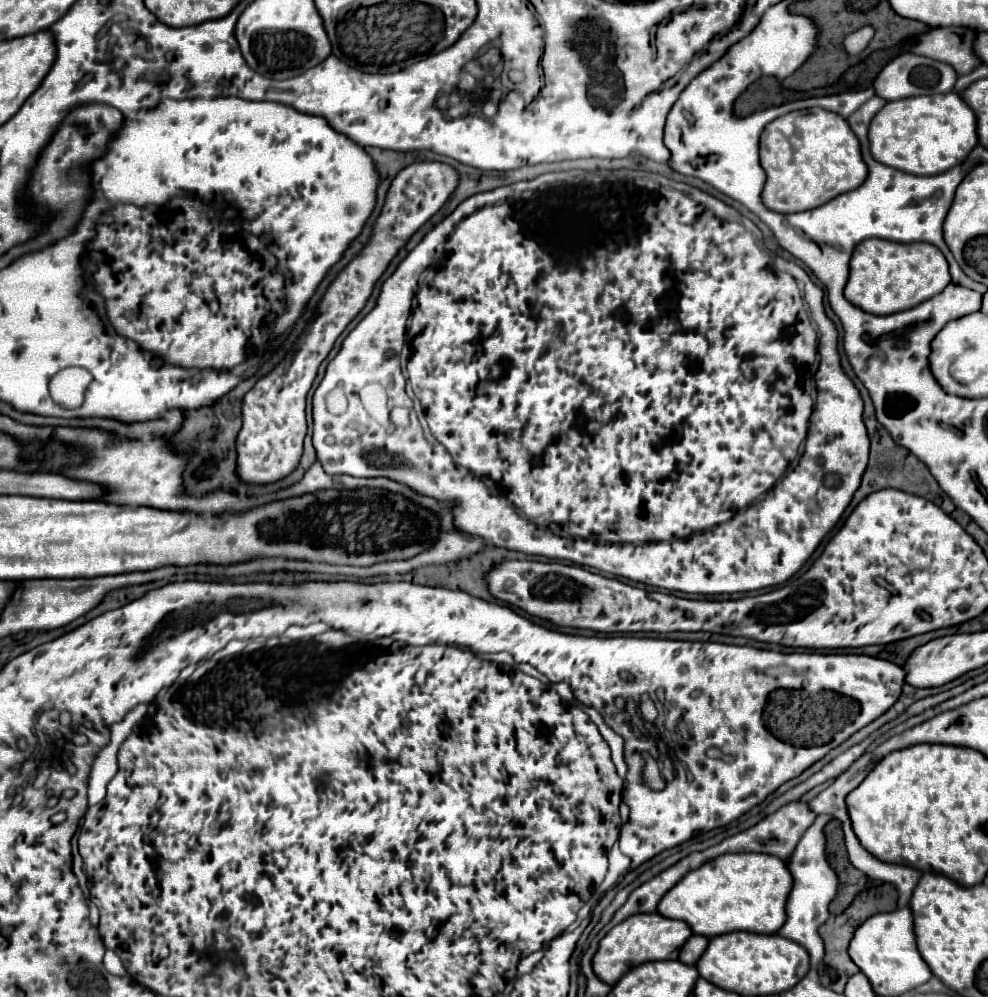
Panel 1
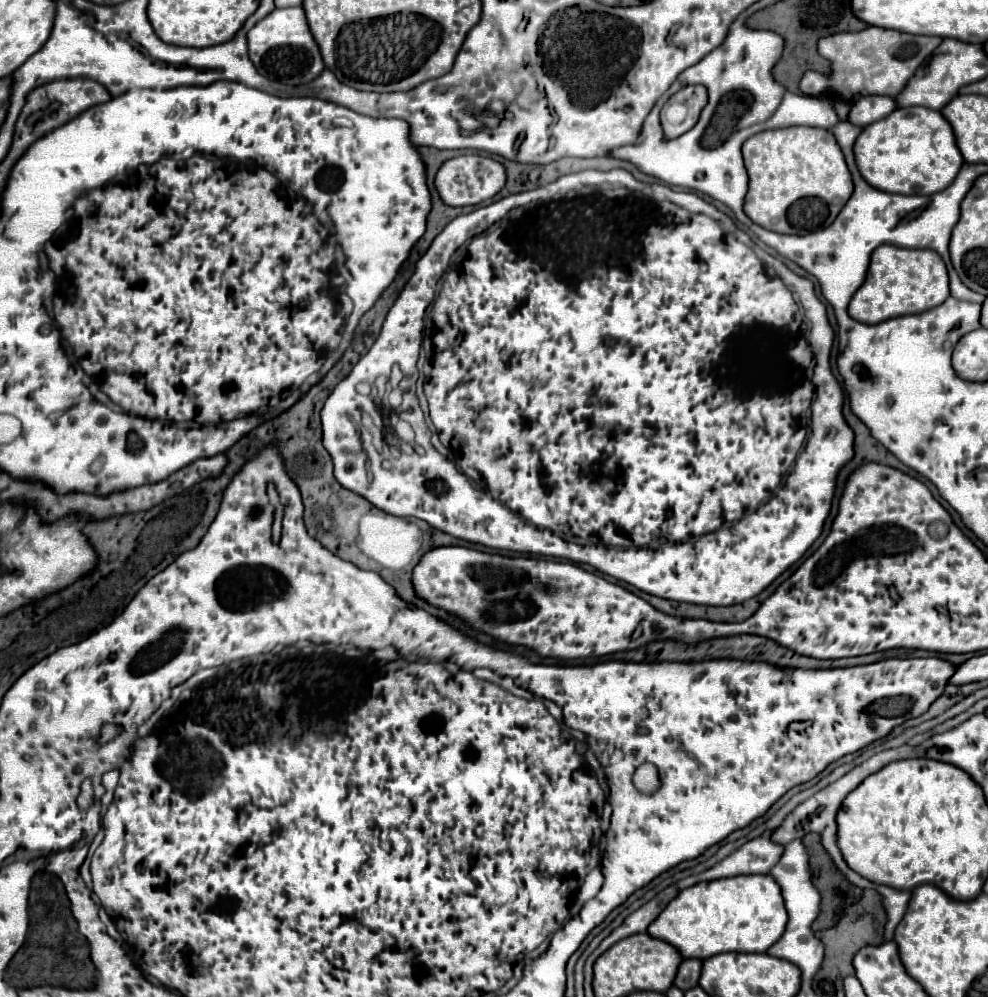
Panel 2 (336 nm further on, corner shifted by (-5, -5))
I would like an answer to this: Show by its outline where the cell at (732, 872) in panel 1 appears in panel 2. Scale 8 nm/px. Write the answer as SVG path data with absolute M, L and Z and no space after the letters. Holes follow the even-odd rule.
M770 874L698 882L682 890L650 924L648 934L670 942L684 958L706 960L720 952L766 952L788 922L782 892Z

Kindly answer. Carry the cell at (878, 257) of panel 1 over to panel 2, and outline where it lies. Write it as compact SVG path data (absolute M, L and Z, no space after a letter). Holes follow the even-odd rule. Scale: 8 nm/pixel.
M882 244L872 252L868 276L850 300L848 314L864 324L878 324L894 316L920 314L948 298L948 272L934 250L910 250Z

